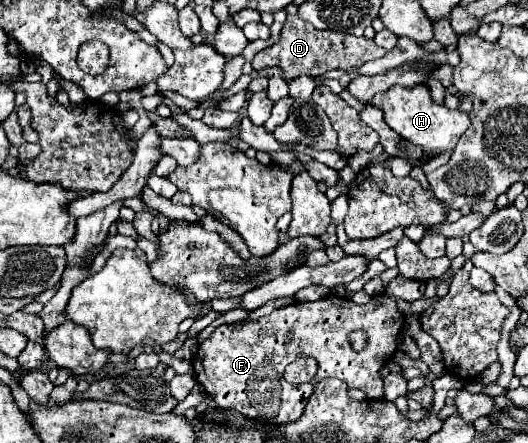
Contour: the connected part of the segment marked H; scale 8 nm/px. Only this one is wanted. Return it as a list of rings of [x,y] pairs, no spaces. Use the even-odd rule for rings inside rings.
[[[423,84],[411,86],[411,88],[401,88],[393,86],[387,92],[377,94],[371,100],[373,106],[381,108],[385,114],[385,122],[389,128],[393,128],[401,138],[409,140],[415,146],[421,146],[425,158],[435,158],[447,150],[453,150],[457,140],[465,134],[469,128],[469,116],[459,112],[459,110],[449,110],[447,106],[439,106],[431,100],[429,88]]]

